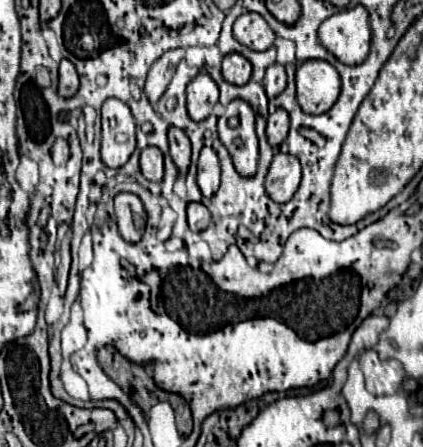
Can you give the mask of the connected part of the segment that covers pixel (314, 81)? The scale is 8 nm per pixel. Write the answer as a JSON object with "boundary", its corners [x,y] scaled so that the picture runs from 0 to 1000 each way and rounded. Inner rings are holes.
{"boundary":[[[726,132],[702,154],[702,226],[721,253],[768,253],[806,204],[797,154],[759,132]]]}

